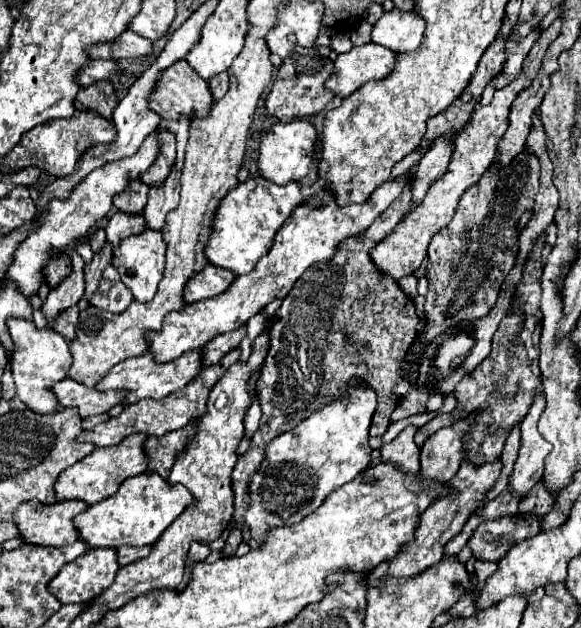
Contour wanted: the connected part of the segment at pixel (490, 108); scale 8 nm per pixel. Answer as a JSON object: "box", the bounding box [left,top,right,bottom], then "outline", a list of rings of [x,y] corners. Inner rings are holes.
{"box":[370,17,564,281],"outline":[[[558,17],[548,29],[542,31],[540,39],[534,43],[534,47],[530,49],[528,57],[524,59],[520,77],[518,77],[514,83],[506,85],[504,89],[498,89],[490,105],[478,107],[478,109],[472,111],[472,117],[470,117],[468,125],[464,127],[464,135],[466,135],[466,137],[460,137],[460,135],[456,137],[456,151],[454,151],[454,155],[452,155],[448,173],[446,173],[442,179],[438,179],[436,183],[432,183],[430,189],[428,189],[428,193],[426,193],[426,197],[424,197],[424,201],[422,201],[412,213],[408,213],[408,215],[392,229],[392,233],[390,233],[384,241],[380,241],[380,243],[372,249],[372,253],[370,253],[370,255],[372,255],[372,261],[374,261],[384,273],[388,273],[390,277],[394,277],[394,279],[398,281],[400,277],[412,275],[412,273],[422,265],[422,261],[424,261],[424,257],[426,257],[426,249],[428,249],[430,239],[432,239],[442,227],[446,227],[446,225],[452,221],[454,211],[456,211],[456,207],[458,207],[458,201],[460,201],[462,193],[464,193],[468,187],[476,185],[476,181],[480,181],[480,177],[486,173],[486,169],[494,163],[494,159],[496,159],[496,145],[500,143],[500,137],[502,137],[502,135],[506,133],[506,129],[508,129],[508,109],[512,107],[512,101],[516,99],[516,93],[520,93],[520,89],[526,89],[526,87],[534,81],[536,73],[540,71],[540,65],[542,65],[542,59],[544,59],[544,53],[546,53],[548,45],[558,37],[558,33],[560,33],[560,29],[562,29],[562,21],[564,21],[564,17]]]}

